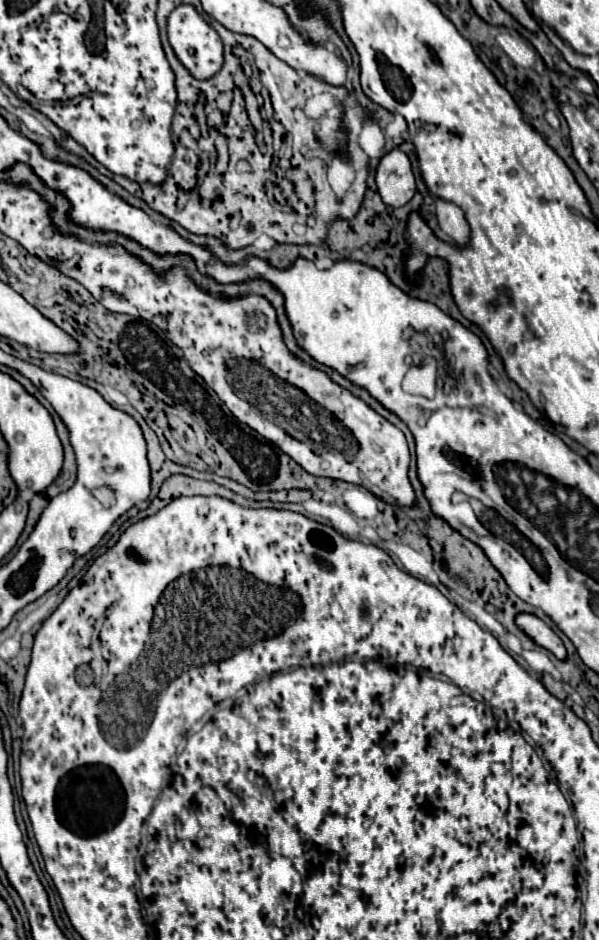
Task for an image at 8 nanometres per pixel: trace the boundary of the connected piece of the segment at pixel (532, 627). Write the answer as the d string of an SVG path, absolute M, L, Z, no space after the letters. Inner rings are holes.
M520 613L520 617L516 617L516 625L540 647L544 647L546 651L554 653L558 659L566 659L566 649L564 643L560 641L560 637L544 623L540 621L536 615L532 613Z

